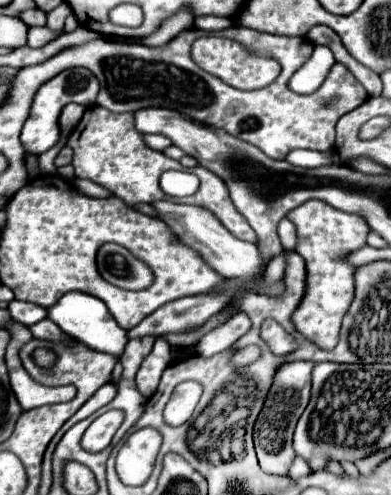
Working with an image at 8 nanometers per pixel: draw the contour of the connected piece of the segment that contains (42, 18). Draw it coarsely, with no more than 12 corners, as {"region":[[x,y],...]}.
{"region":[[40,9],[22,13],[26,25],[46,25],[46,13]]}

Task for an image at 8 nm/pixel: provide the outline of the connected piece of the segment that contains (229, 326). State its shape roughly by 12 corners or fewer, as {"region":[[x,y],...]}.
{"region":[[234,315],[208,331],[200,355],[212,357],[230,349],[250,331],[250,319]]}

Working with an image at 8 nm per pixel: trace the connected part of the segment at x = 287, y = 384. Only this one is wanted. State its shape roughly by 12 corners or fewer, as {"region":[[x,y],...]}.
{"region":[[310,361],[286,363],[254,425],[262,471],[286,475]]}

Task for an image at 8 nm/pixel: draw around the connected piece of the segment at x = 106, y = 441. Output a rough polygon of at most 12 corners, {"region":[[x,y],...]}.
{"region":[[110,409],[96,417],[82,437],[92,453],[106,449],[124,413]]}

